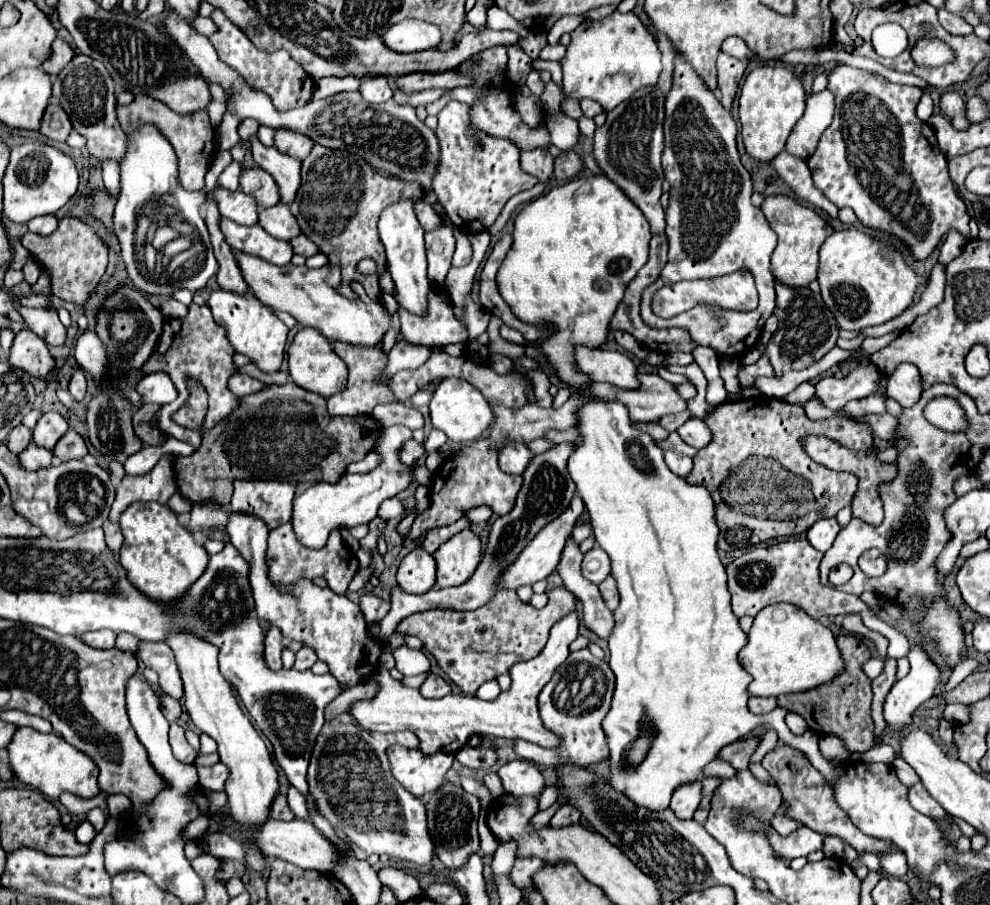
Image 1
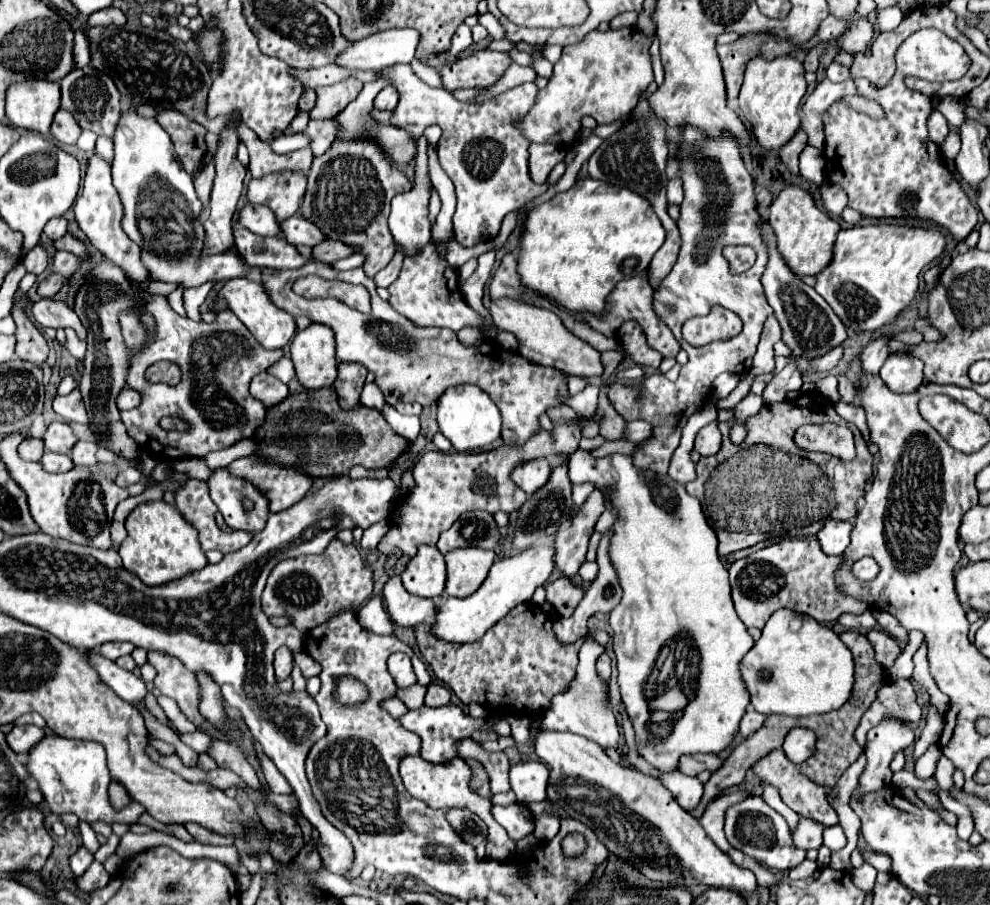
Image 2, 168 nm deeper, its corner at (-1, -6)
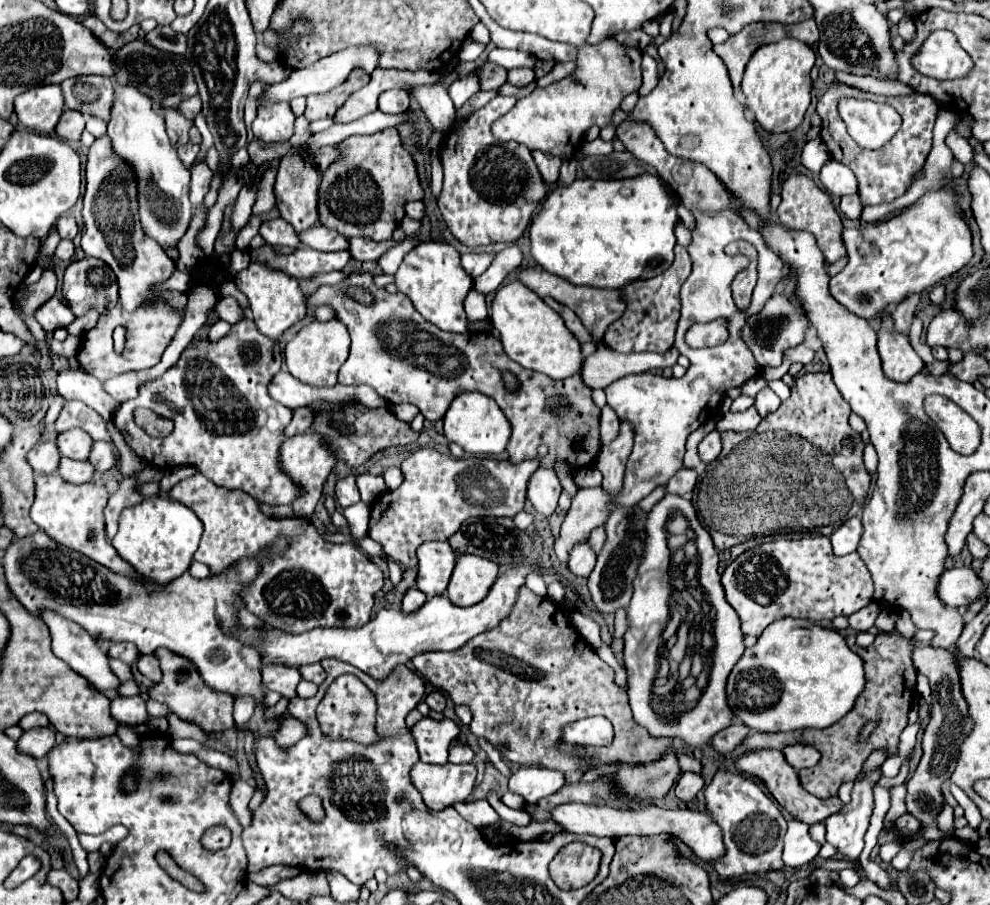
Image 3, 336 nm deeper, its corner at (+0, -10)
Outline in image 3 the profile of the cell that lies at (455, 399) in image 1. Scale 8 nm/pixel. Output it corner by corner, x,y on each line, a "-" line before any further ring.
461,391
453,399
449,411
443,417
443,427
445,427
445,437
465,449
465,453
477,455
477,457
487,457
487,455
499,455
505,451
505,445
511,435
511,425
505,419
503,411
499,405
483,395
483,393
471,393
471,391

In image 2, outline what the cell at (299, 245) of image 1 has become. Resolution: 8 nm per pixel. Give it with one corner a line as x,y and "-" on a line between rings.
326,239
324,243
320,243
316,249
312,249
318,261
336,261
336,259
344,259
350,257
354,253
360,251
360,247
348,247
348,243
340,243
336,239

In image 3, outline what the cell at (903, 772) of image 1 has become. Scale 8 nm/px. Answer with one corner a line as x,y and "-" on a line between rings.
943,805
941,809
943,811
939,811
939,815
937,815
937,825
941,831
951,831
953,829
953,807

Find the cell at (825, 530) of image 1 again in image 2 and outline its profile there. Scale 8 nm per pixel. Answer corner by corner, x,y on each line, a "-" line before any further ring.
832,521
824,523
824,527
818,531
818,541
822,545
822,551
826,555
842,555
850,543
850,521

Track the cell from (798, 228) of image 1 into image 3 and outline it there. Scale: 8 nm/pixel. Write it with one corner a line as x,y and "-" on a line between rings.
793,173
785,179
783,183
783,193
781,193
781,205
777,209
779,225
789,229
789,231
807,231
817,239
817,245
825,257
825,265
831,265
839,259
845,257
845,243
843,243
843,223
837,211
833,209
833,203
829,195
817,187
817,183
801,173

